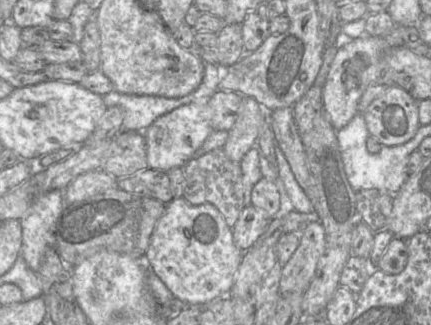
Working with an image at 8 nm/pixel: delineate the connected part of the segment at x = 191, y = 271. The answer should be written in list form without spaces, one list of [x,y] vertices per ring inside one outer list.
[[[173,198],[158,220],[146,251],[147,265],[165,284],[173,297],[187,306],[202,304],[230,292],[243,251],[233,241],[232,229],[219,210],[210,203],[192,205],[183,198]]]

